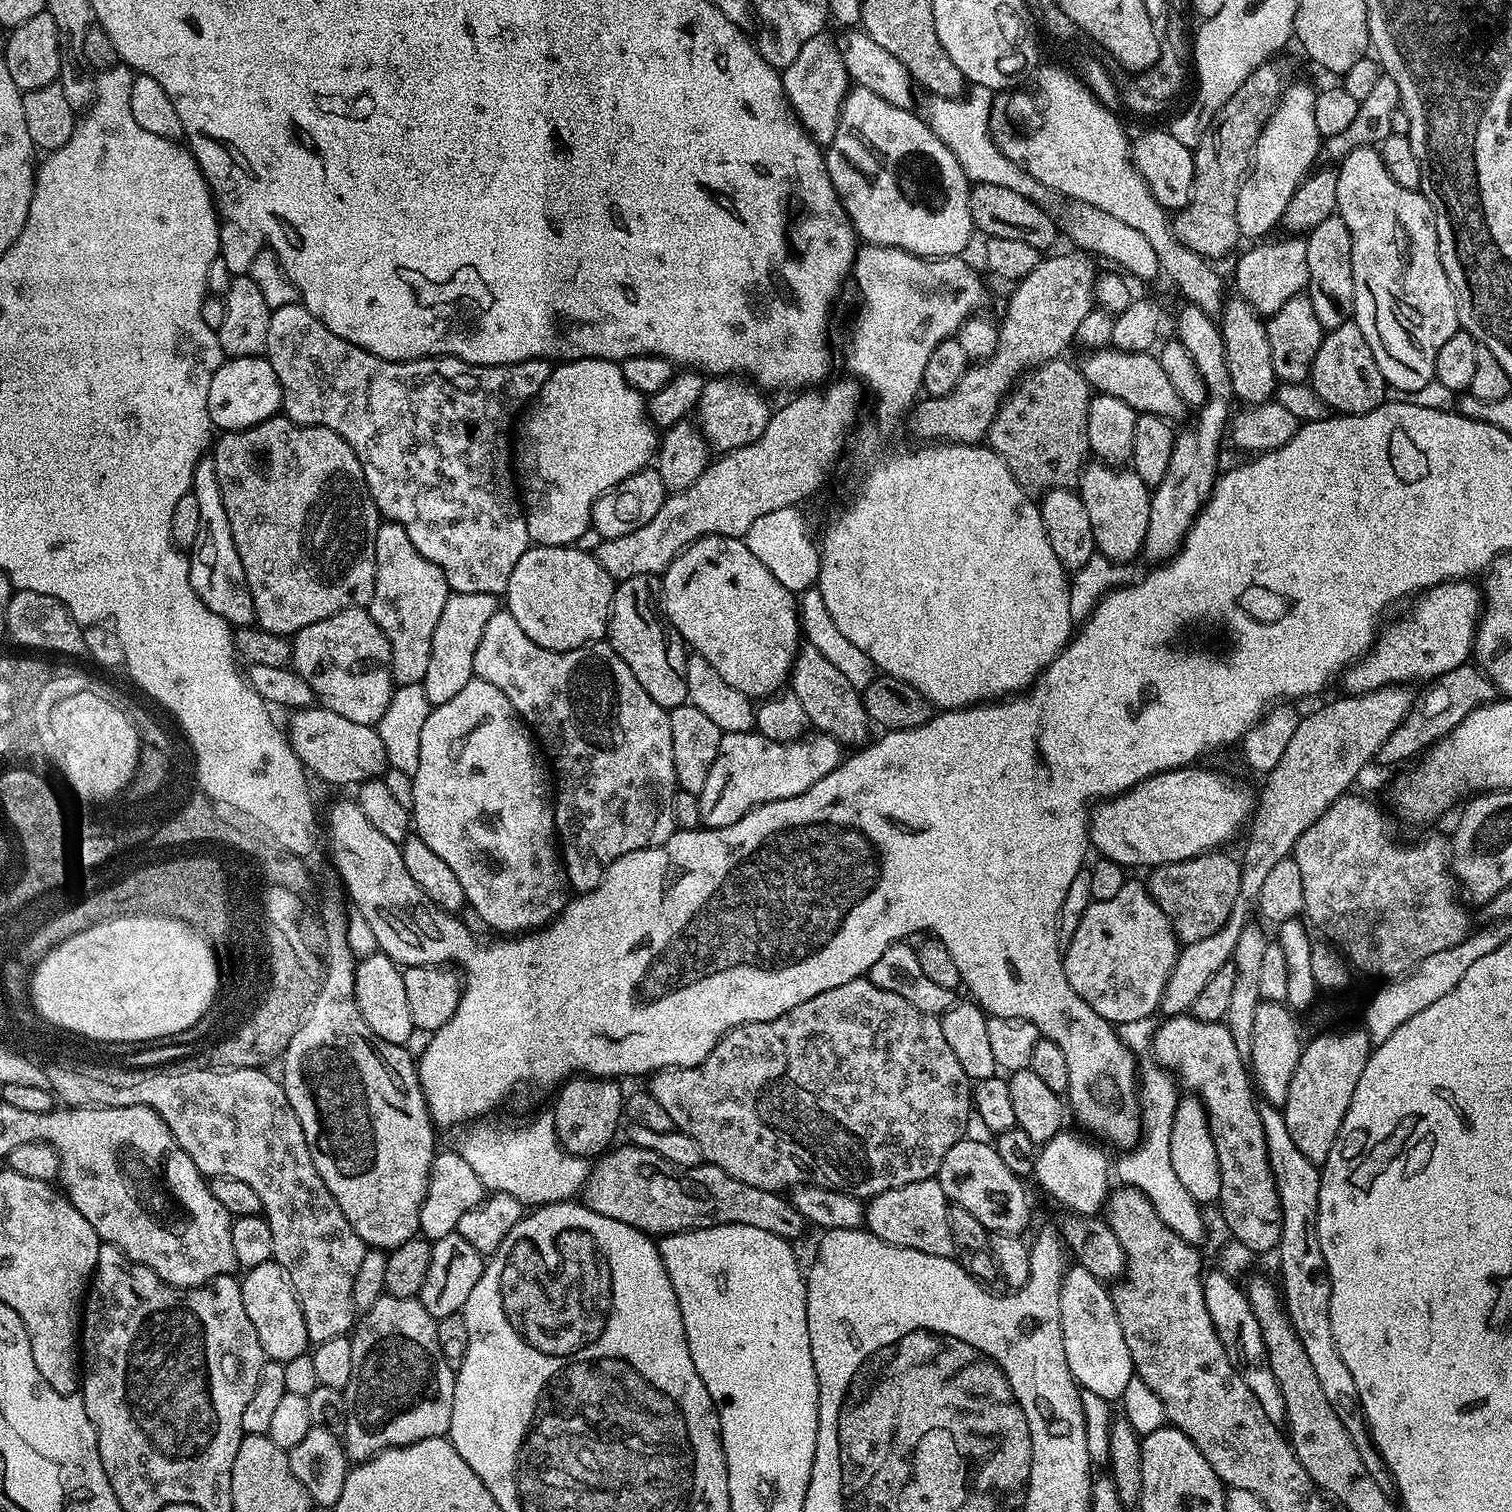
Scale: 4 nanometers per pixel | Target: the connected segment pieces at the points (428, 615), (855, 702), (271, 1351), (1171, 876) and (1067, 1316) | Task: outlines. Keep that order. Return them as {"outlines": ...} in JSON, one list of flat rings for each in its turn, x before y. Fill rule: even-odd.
{"outlines":[[[381,523,376,532,376,577,374,578,374,594,370,598,366,611,374,618,374,622,386,634,392,651,392,679,397,685,421,683,426,674,426,666,430,666,430,646,434,642,434,626,438,626,438,618,442,618,442,606,446,606,450,589,446,582,446,574,434,562,422,558,418,550,414,550,414,542,410,542,410,534,401,524]],[[809,642,797,651,796,660,792,664,790,690,796,695,798,702,802,702,802,710,806,710,809,725,817,733,832,736,841,746,864,746,869,743,870,721,861,693]],[[271,1259,262,1266,247,1269,243,1275,240,1280,242,1306,246,1306,246,1315,258,1333,258,1342,265,1357,283,1362,305,1355,310,1348,306,1320,302,1318,302,1306,286,1270,282,1270,282,1266]],[[1223,851,1204,852,1201,856,1195,856,1182,862,1173,864,1159,864,1157,868,1147,873,1146,887,1154,902,1166,914,1166,918,1172,924,1176,932,1177,941,1184,944,1193,944,1199,940,1210,938,1230,918,1230,910,1240,893,1240,865,1235,859,1223,856]],[[1069,1267,1060,1287,1060,1325,1062,1346,1066,1346,1066,1362,1076,1383,1083,1391,1098,1394,1098,1398,1119,1401,1134,1377,1134,1369,1122,1326,1118,1326,1112,1294,1105,1281,1085,1268]]]}

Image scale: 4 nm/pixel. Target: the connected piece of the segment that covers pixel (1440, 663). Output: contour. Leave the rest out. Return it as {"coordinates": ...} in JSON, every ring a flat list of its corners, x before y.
{"coordinates":[[1471,579,1450,580,1442,584,1435,584,1433,588,1427,588,1419,593,1411,601,1412,609,1405,620,1396,620,1388,629,1377,635,1372,649,1365,656,1361,656,1355,664,1345,668,1342,673,1344,680,1343,691,1348,694,1361,692,1373,692,1384,688,1387,684,1411,685,1411,680,1424,679,1424,682,1438,678,1458,666,1469,663,1476,643,1476,625,1480,623,1482,615,1482,592,1479,587,1472,585]]}

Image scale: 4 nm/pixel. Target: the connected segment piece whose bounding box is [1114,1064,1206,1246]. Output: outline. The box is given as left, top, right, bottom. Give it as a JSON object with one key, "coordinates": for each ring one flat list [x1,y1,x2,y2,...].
{"coordinates":[[1154,1064,1139,1069,1137,1100,1140,1103,1141,1138,1135,1148,1119,1155,1121,1158,1117,1164,1115,1161,1114,1172,1123,1185,1146,1194,1167,1228,1174,1230,1186,1243,1200,1246,1206,1236,1201,1205,1187,1193,1170,1162,1170,1135,1173,1134,1174,1110,1179,1097,1179,1087,1169,1071]]}

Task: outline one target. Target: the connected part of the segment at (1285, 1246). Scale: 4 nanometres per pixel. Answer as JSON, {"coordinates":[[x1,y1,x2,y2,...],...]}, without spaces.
{"coordinates":[[1267,1102,1259,1105,1262,1118,1262,1130,1266,1134,1268,1147,1268,1161,1270,1170,1276,1179,1278,1202,1282,1214,1282,1230,1280,1231,1280,1280,1278,1287,1284,1298,1284,1308,1288,1311,1290,1322,1294,1326,1298,1340,1305,1347,1306,1355,1313,1364,1314,1374,1321,1383,1321,1389,1329,1400,1334,1414,1341,1419,1342,1426,1350,1434,1354,1448,1378,1488,1387,1496,1393,1497,1396,1483,1385,1464,1385,1460,1378,1454,1369,1434,1365,1414,1357,1397,1357,1386,1354,1378,1350,1378,1350,1370,1342,1362,1333,1338,1330,1325,1330,1290,1332,1284,1328,1281,1328,1269,1324,1266,1322,1246,1318,1242,1318,1190,1320,1189,1320,1168,1298,1150,1294,1138,1290,1138,1290,1130,1286,1130,1283,1111,1279,1107]]}

